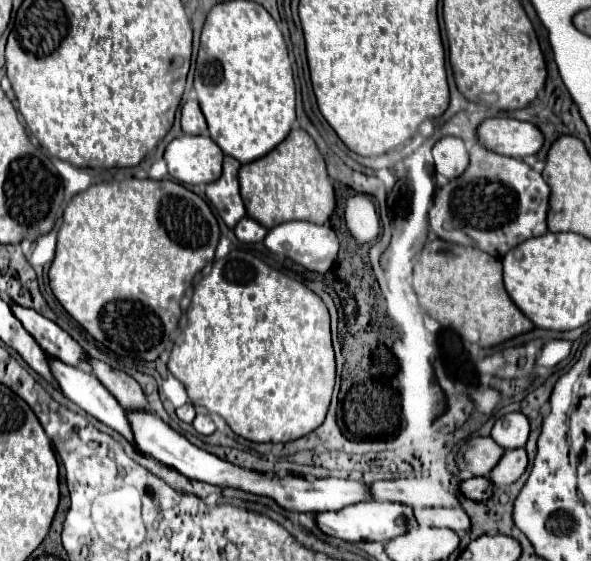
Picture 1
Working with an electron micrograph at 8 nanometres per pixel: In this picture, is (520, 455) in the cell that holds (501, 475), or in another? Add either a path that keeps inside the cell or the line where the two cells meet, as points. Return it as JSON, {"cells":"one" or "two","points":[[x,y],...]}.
{"cells":"one","points":[[513,456]]}

